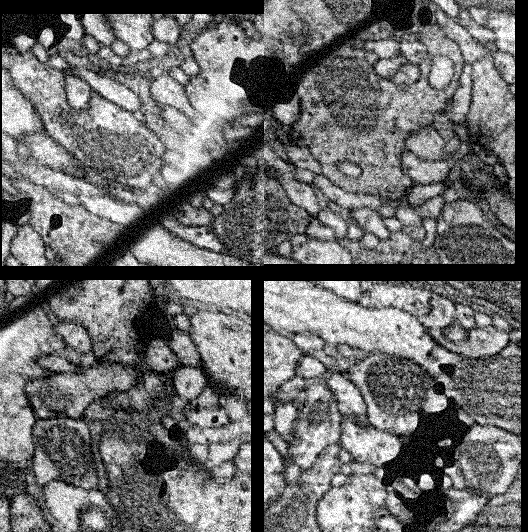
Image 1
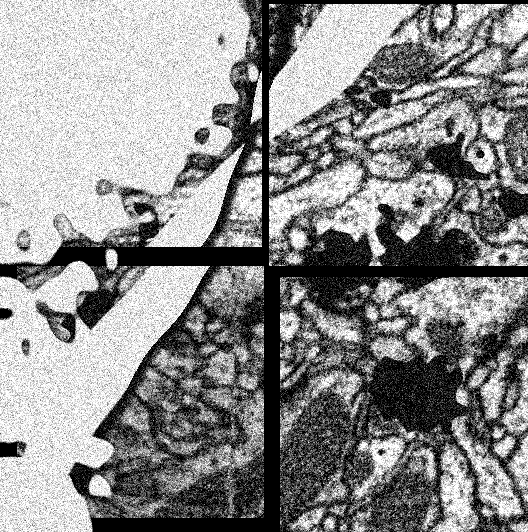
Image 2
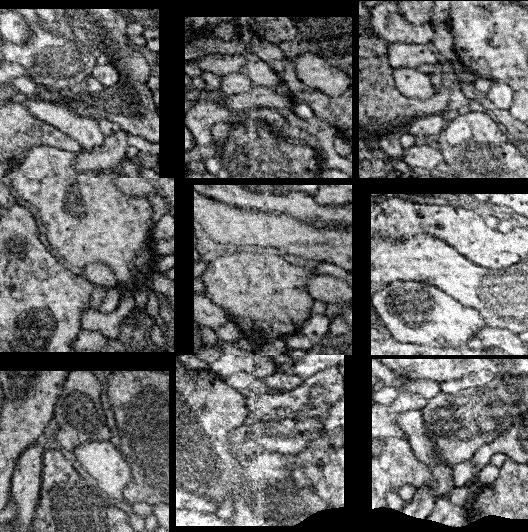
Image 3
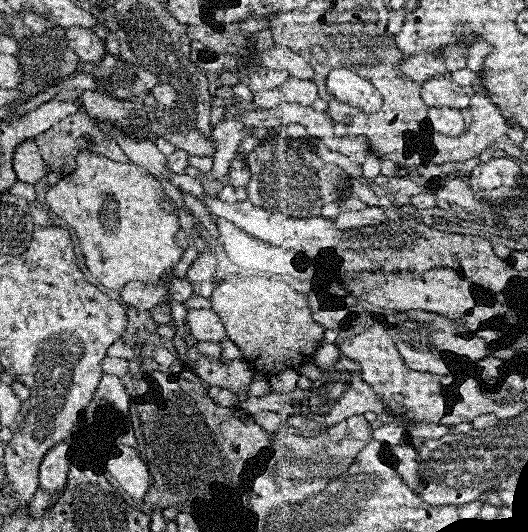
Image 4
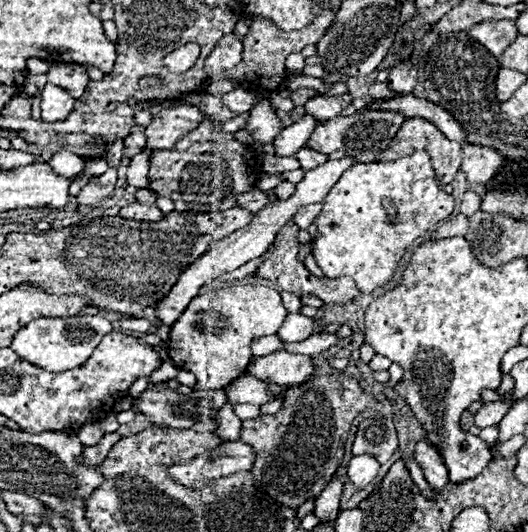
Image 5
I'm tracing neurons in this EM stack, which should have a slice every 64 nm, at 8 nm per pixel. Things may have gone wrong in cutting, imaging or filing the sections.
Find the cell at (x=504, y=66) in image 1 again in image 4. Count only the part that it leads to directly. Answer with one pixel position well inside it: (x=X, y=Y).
(x=527, y=22)

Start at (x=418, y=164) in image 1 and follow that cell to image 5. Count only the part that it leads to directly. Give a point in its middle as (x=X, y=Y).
(x=55, y=104)

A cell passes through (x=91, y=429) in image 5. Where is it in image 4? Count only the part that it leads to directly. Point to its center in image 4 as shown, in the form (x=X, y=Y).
(x=391, y=435)

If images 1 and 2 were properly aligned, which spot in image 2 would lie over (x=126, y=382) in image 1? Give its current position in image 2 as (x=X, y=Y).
(x=339, y=333)

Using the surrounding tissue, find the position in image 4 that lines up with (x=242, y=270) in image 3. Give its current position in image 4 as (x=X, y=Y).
(x=255, y=295)

